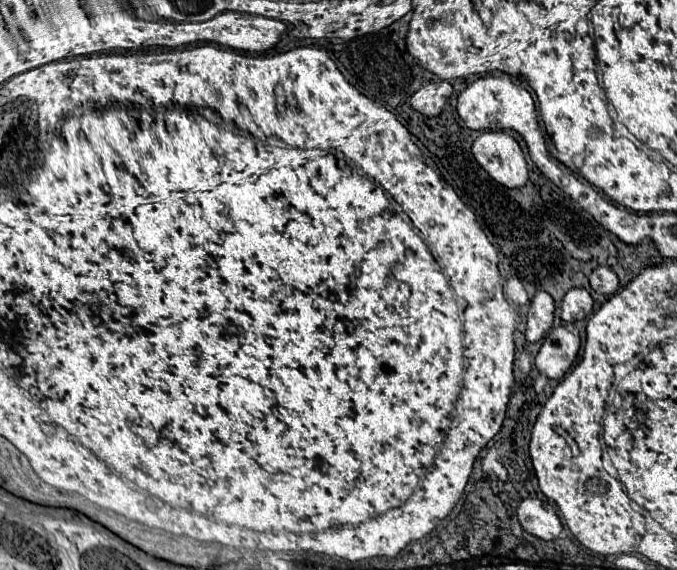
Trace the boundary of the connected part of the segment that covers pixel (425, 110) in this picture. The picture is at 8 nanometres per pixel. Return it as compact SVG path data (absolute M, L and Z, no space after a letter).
M448 81L428 83L412 95L412 107L426 117L436 117L448 103L450 95L452 95L452 85Z

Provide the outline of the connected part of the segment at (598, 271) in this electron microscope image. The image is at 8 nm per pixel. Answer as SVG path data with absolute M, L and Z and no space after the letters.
M596 267L590 275L590 287L596 291L596 293L602 293L602 295L612 295L618 291L618 277L612 269L608 267Z

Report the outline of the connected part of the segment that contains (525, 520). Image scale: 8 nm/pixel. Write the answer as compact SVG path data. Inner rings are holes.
M524 499L518 505L518 521L526 533L536 535L544 541L556 539L562 531L562 523L556 511L544 507L544 503L538 499Z

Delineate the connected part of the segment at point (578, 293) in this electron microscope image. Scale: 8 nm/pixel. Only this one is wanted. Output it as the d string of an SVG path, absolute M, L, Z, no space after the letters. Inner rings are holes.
M570 289L562 301L562 321L580 321L592 313L592 297L586 289Z

